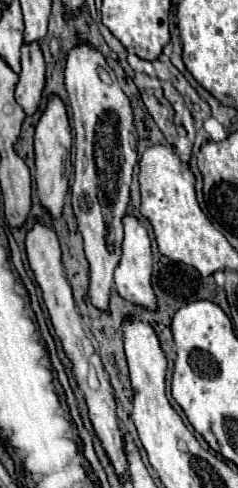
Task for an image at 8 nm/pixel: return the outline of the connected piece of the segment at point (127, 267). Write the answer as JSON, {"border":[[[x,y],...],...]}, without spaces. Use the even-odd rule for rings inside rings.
{"border":[[[126,214],[122,218],[124,224],[124,240],[122,240],[122,254],[120,254],[120,262],[114,270],[114,284],[116,290],[122,298],[130,300],[130,302],[138,302],[144,304],[148,308],[156,308],[156,298],[150,286],[150,276],[152,276],[152,250],[150,250],[150,236],[146,226],[132,214]]]}

